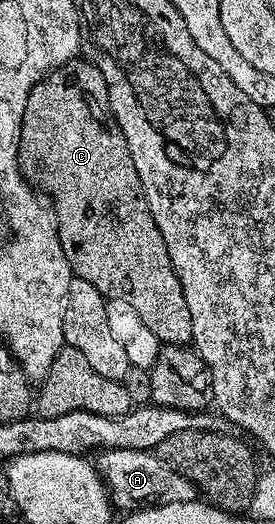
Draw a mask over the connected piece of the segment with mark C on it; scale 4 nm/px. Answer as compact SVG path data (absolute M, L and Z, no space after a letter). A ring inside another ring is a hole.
M68 60L44 76L31 94L27 94L27 106L23 106L21 119L17 164L21 167L21 177L51 201L52 210L57 215L59 242L63 246L70 273L94 284L106 298L121 298L127 302L135 314L143 318L151 334L161 340L162 345L188 345L193 339L193 331L191 310L187 310L183 286L171 266L167 242L163 242L163 234L159 234L159 226L155 226L155 218L139 182L139 170L135 170L135 162L131 162L127 138L123 138L117 119L109 110L103 74L99 74L90 60Z

